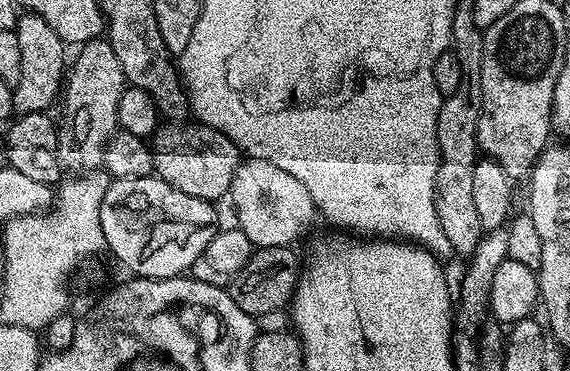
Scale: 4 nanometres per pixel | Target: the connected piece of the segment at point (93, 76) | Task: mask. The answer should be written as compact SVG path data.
M92 39L77 52L62 96L64 120L58 128L58 157L67 173L81 176L97 171L102 165L106 144L118 130L120 98L127 83L109 39Z

